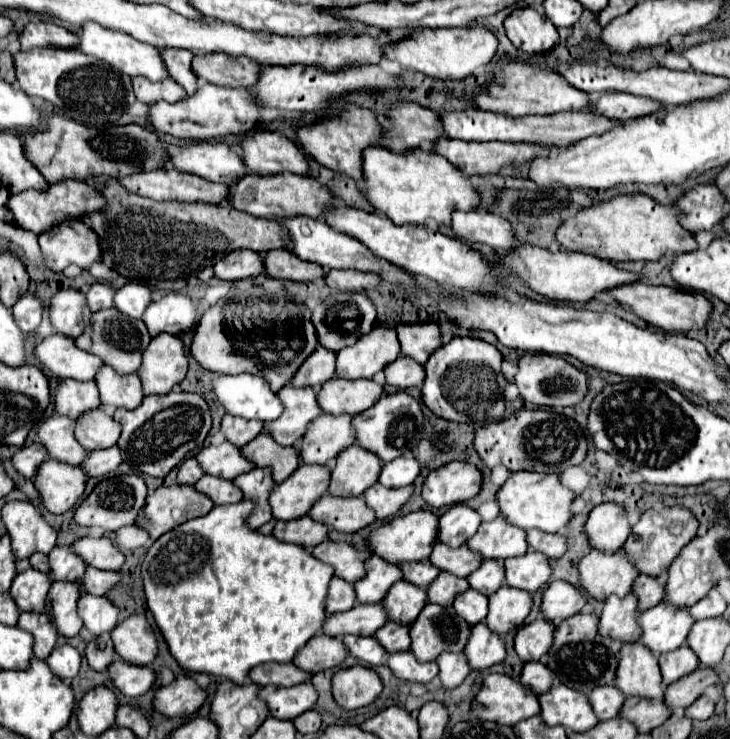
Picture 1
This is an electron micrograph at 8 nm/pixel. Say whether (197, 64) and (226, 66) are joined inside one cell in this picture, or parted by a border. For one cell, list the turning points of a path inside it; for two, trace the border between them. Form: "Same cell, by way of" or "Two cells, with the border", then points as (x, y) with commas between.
Same cell, by way of (211, 68)

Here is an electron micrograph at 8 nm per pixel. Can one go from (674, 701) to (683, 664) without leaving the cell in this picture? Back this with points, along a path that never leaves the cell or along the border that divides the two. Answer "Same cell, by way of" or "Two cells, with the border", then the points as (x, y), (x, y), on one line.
Two cells, with the border (665, 686), (671, 685), (674, 681), (678, 681), (678, 679), (688, 676), (695, 670), (700, 669), (700, 667)

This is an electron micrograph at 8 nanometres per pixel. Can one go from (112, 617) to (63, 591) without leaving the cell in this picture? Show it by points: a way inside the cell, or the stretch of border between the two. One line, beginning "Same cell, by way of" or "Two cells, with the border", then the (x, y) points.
Two cells, with the border (81, 595), (77, 602), (77, 612), (80, 616), (81, 624), (83, 624), (84, 631)

